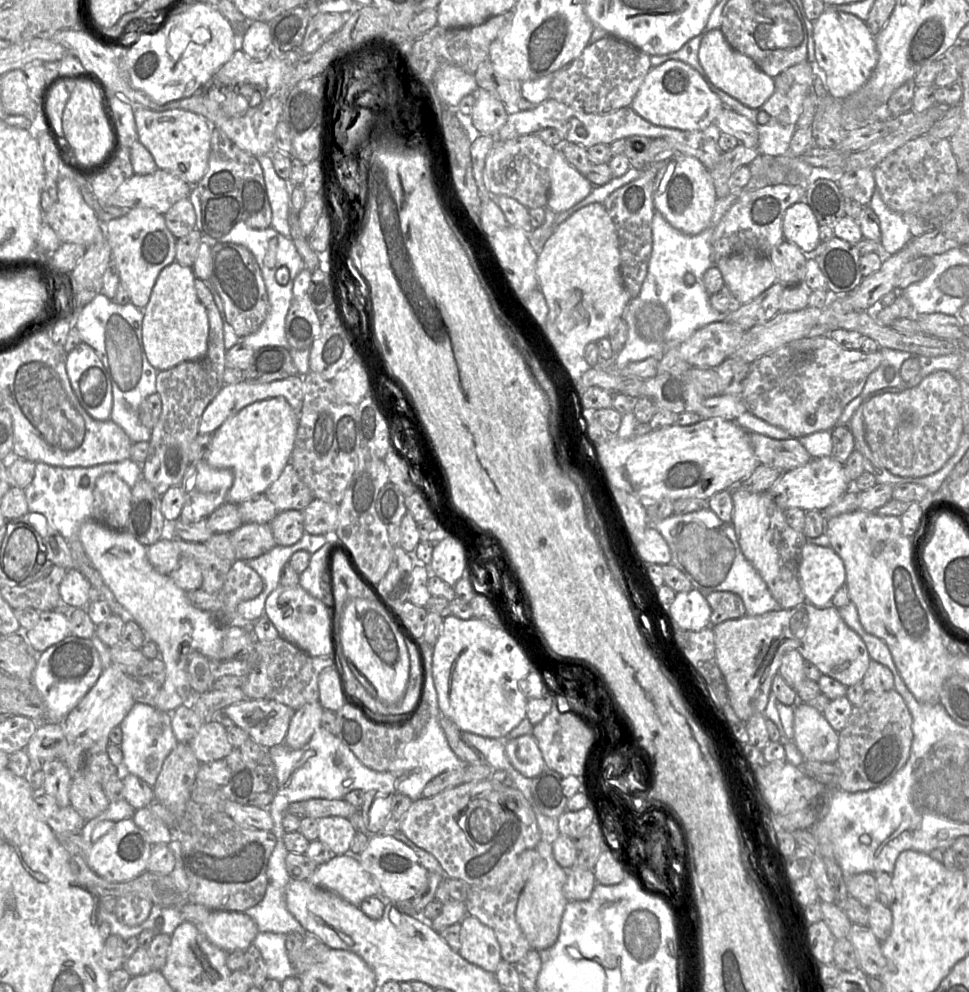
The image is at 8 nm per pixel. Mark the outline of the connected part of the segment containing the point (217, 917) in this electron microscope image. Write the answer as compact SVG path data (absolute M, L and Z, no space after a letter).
M212 910L208 918L196 926L226 953L246 951L259 933L255 921L244 912Z

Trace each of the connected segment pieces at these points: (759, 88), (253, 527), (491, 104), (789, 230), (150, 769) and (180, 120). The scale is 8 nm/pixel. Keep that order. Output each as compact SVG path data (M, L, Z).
M719 28L704 36L698 56L710 83L748 107L760 107L775 91L774 78L764 73L751 58L734 50Z
M242 524L229 535L240 560L257 558L276 546L269 524Z
M477 88L471 94L476 99L471 114L474 128L481 134L496 135L509 117L504 105L484 89Z
M800 200L787 208L783 218L784 240L796 244L805 254L820 243L820 225L810 206Z
M135 702L120 724L120 728L123 734L120 744L123 752L123 771L134 774L151 787L154 786L164 760L178 743L171 727L170 713L161 712L144 703Z
M135 107L134 117L138 141L151 153L158 169L170 172L191 186L197 184L207 170L215 126L203 116L183 109L154 111Z

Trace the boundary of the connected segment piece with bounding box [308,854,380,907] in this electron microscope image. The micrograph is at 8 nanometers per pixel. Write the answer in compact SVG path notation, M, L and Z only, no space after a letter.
M352 854L336 855L318 865L308 881L336 893L356 907L365 899L380 894L377 881Z

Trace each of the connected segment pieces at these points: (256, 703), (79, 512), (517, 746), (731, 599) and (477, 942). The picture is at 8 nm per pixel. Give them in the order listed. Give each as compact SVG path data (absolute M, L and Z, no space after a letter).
M245 699L222 709L264 749L283 744L295 710L268 699Z
M131 458L121 462L105 463L91 467L57 467L37 462L35 477L24 489L24 493L28 504L28 512L43 514L47 518L49 525L62 534L77 560L77 568L75 569L79 569L85 575L91 583L91 587L94 586L99 589L102 599L108 603L112 613L119 615L126 622L132 619L129 617L127 610L117 601L113 592L104 583L101 575L87 556L79 537L81 525L92 519L96 480L108 472L115 473L131 489L142 476L141 465L135 463Z
M532 734L504 740L506 755L513 767L526 778L535 778L545 768L541 751Z
M713 591L706 594L705 598L711 608L710 627L745 615L741 597L733 592Z
M470 915L463 918L461 926L459 954L471 964L495 974L502 957L494 931Z

